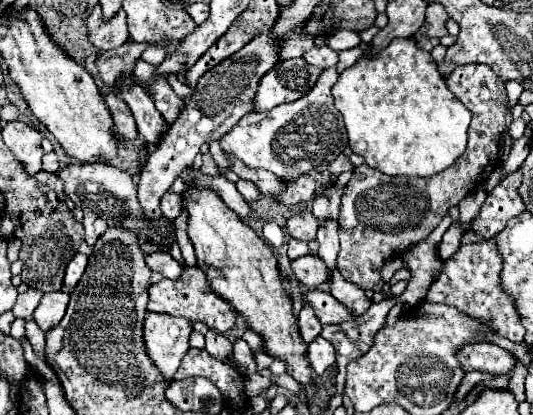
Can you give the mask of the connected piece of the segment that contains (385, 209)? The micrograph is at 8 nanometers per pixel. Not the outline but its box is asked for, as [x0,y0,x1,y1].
[337,64,505,292]

